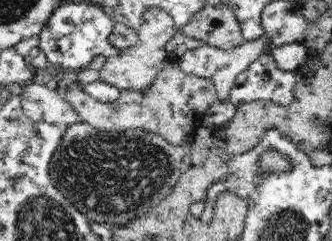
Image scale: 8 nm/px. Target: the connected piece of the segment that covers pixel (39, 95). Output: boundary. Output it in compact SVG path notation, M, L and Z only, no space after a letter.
M43 79L36 83L24 83L17 90L22 112L34 122L44 121L62 127L79 120L60 92L48 89Z

